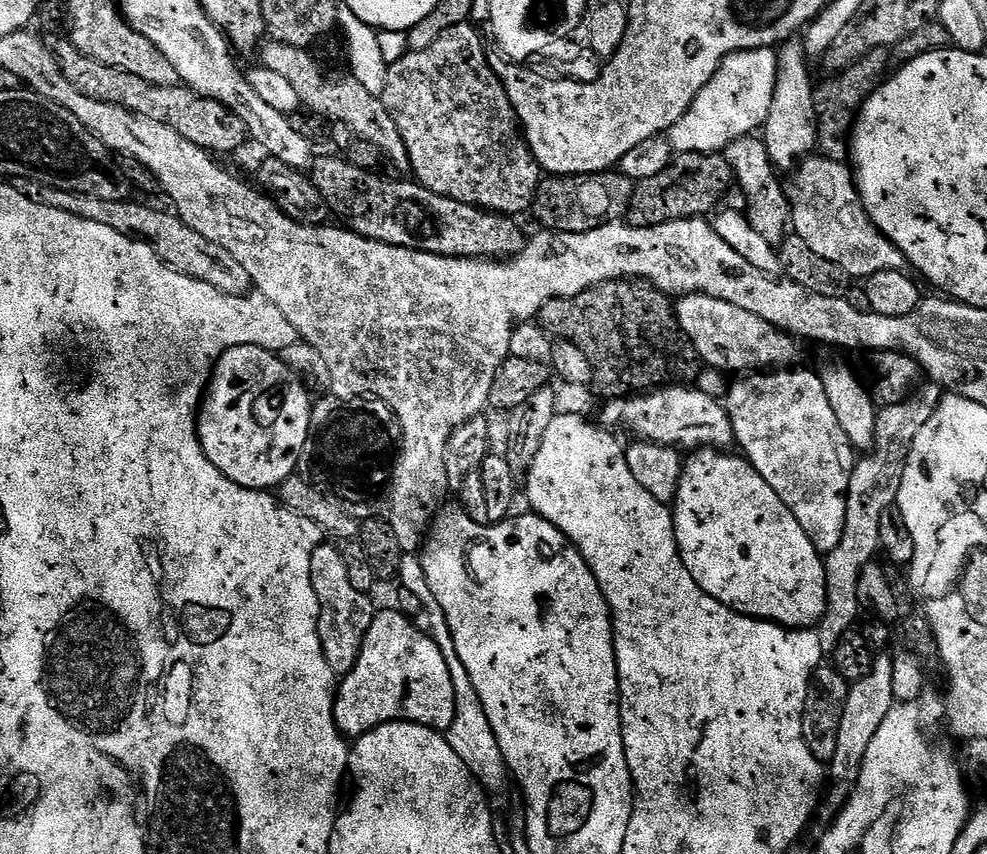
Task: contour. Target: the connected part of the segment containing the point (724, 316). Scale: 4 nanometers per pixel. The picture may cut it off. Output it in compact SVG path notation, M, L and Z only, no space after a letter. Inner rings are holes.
M693 294L679 297L675 310L680 328L707 367L725 374L751 374L761 370L787 370L799 361L796 359L800 356L801 345L797 337L758 318L758 314L750 314L750 310L742 310L742 306Z

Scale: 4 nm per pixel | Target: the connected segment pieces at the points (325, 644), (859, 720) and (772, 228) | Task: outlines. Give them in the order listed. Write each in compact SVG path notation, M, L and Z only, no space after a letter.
M322 542L314 550L310 558L310 578L314 586L314 594L318 594L318 634L322 642L322 650L326 654L326 662L337 677L343 678L358 662L358 654L362 650L362 642L372 625L374 609L371 595L354 590L354 582L350 582L348 567L344 561L344 553L335 543Z
M880 654L873 659L872 669L866 678L851 681L839 723L838 738L835 740L834 758L828 761L828 776L836 782L851 781L860 765L864 763L866 749L882 726L883 719L897 703L894 694L894 662L892 656Z
M756 134L743 136L730 142L730 146L725 148L722 154L732 168L734 184L745 192L748 208L746 215L750 226L754 226L754 230L758 230L758 234L762 234L766 242L770 242L773 246L780 245L790 228L792 207L788 204L785 185L780 185L780 180L776 177L779 176L778 170L772 165L763 139Z

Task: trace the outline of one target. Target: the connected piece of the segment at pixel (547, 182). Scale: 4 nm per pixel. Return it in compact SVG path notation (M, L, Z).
M619 170L592 172L589 176L553 176L541 179L536 196L532 200L531 215L536 215L541 229L549 232L589 232L601 228L609 221L616 222L628 211L628 203L632 197L634 181Z

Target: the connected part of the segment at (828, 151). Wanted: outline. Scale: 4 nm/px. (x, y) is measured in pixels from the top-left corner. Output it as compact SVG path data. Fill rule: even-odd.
M887 48L870 50L854 66L850 66L844 72L829 75L829 80L824 80L815 85L812 97L814 98L814 110L818 122L818 134L816 135L816 147L819 155L826 160L847 161L850 156L852 142L852 129L856 118L860 114L860 108L874 95L877 88L884 83L890 72L890 52Z

